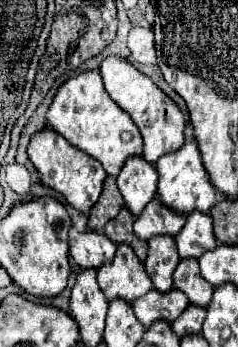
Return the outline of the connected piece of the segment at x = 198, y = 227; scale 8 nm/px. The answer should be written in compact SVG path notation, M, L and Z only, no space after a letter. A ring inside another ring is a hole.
M189 213L185 227L175 237L179 247L179 257L199 259L205 251L213 251L217 241L213 237L211 217L205 213Z

